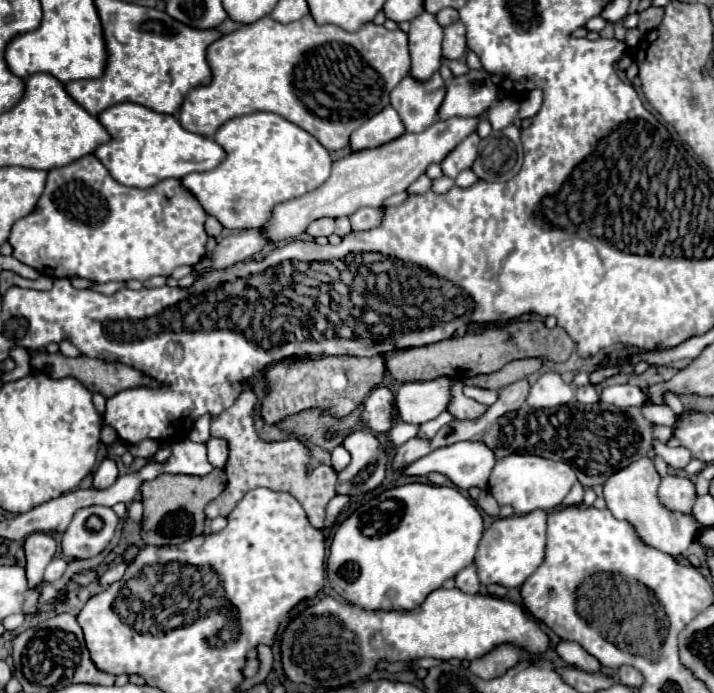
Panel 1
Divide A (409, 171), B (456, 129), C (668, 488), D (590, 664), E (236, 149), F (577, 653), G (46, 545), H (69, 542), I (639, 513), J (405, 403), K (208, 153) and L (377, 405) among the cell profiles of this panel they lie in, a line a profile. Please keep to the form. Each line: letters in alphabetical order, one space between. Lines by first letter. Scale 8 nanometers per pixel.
A B
C
D F
E
G
H
I
J
K
L

